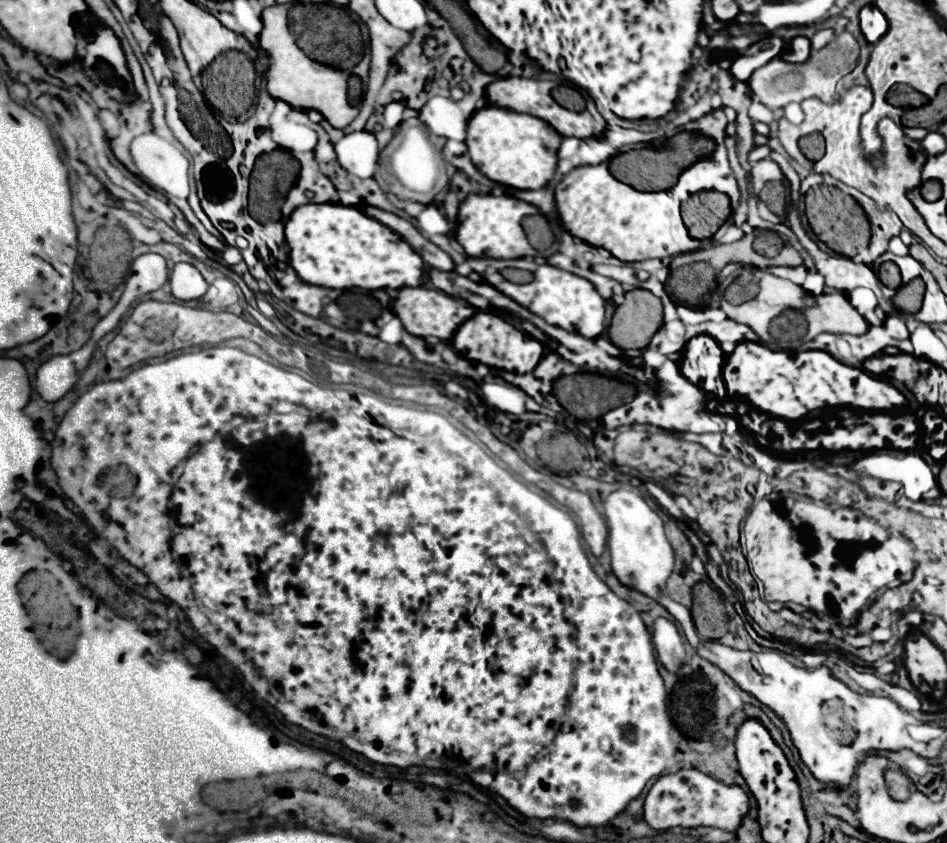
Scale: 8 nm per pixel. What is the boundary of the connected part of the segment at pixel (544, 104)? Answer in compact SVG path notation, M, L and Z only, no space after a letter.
M500 78L496 82L492 82L486 88L486 96L490 98L492 104L502 106L502 108L510 108L516 112L526 112L532 114L536 118L542 118L544 122L548 122L560 136L574 136L574 138L592 138L604 132L606 128L606 120L602 118L602 114L596 110L596 106L592 102L588 102L586 112L570 112L566 108L562 108L554 98L552 98L552 88L554 82L550 80L532 80L532 78Z

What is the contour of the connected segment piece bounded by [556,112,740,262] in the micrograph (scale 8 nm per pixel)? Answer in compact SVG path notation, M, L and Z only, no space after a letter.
M714 112L712 120L700 118L696 122L682 126L682 130L704 132L710 138L714 138L716 152L714 152L714 156L700 160L694 166L690 166L688 170L684 170L682 176L678 178L678 184L670 190L638 192L632 186L610 176L606 162L602 162L598 166L574 168L556 186L556 206L558 206L560 218L562 218L564 226L568 228L568 232L592 246L606 248L612 256L620 258L622 262L666 258L666 256L678 256L682 252L698 250L700 248L698 240L692 238L684 226L684 220L680 214L680 202L698 190L710 188L710 190L718 190L718 192L728 194L734 204L734 210L740 204L740 188L738 188L738 182L736 182L732 168L728 164L728 152L724 146L726 120L716 114L720 114L720 112Z

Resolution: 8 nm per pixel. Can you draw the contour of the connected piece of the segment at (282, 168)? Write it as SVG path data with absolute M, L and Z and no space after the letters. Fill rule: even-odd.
M274 150L270 154L262 154L256 160L256 166L254 166L252 178L250 178L250 194L248 194L248 212L250 212L250 216L254 220L258 220L260 224L280 220L282 218L282 206L286 202L288 192L298 182L298 174L300 174L300 162L292 156L292 152Z

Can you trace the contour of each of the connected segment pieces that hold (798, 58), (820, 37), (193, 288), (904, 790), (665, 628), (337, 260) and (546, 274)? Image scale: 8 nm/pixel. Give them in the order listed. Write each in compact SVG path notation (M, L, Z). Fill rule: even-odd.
M798 36L788 44L788 50L784 48L782 58L788 62L806 62L810 56L810 40L806 36Z
M820 28L814 38L812 38L812 48L824 48L834 36L834 30L832 28Z
M180 262L174 266L170 274L170 284L172 284L172 294L178 300L196 300L204 296L208 288L202 274L192 264L186 264L186 262Z
M896 770L886 772L886 788L894 800L906 800L906 796L910 796L908 778Z
M658 618L654 622L652 644L654 644L658 660L664 664L664 668L670 672L678 672L684 662L686 650L684 650L684 642L682 642L682 636L680 636L676 624L666 618Z
M306 204L292 212L284 234L290 244L290 264L308 284L386 290L424 286L428 282L422 256L412 250L402 236L364 214L360 208L344 204Z
M468 258L468 264L474 272L478 272L484 282L498 288L502 294L510 296L514 302L522 304L524 308L530 308L536 316L542 316L548 324L554 324L558 328L564 328L568 332L580 332L580 336L594 340L604 330L604 298L596 292L594 284L590 284L586 278L580 278L572 272L554 268L550 264L536 264L534 258L518 258L518 260L498 260L498 258ZM504 268L526 268L534 274L534 280L530 284L512 284L502 276Z

